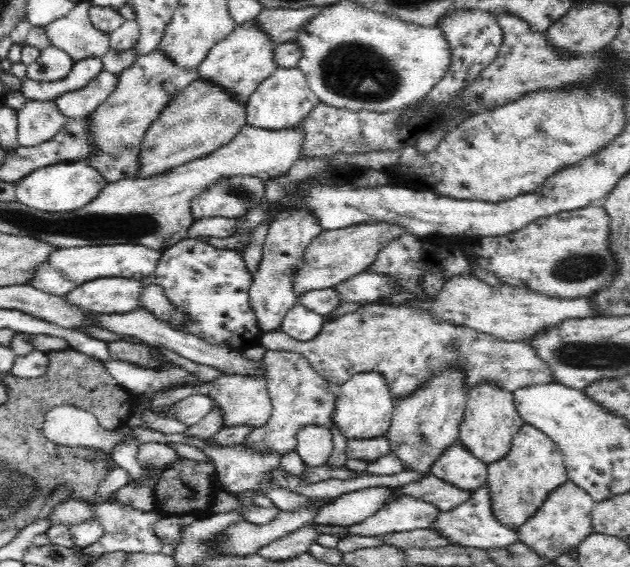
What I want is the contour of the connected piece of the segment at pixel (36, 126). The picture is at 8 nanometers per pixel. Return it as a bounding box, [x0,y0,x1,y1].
[16,100,68,147]

